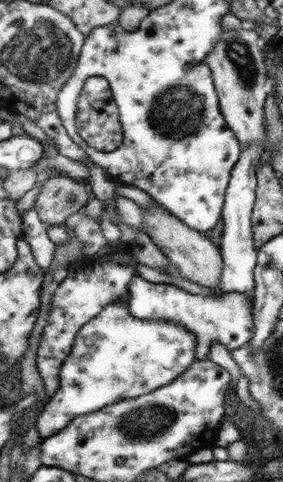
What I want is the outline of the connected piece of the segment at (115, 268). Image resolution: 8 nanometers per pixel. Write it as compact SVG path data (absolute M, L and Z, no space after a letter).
M87 259L68 269L66 277L59 283L51 298L51 309L48 323L43 329L38 348L36 363L38 371L44 380L46 398L49 402L61 387L61 370L63 360L71 353L71 346L76 340L77 330L83 326L109 302L127 301L126 284L135 275L133 269L119 263L102 264L93 259Z

